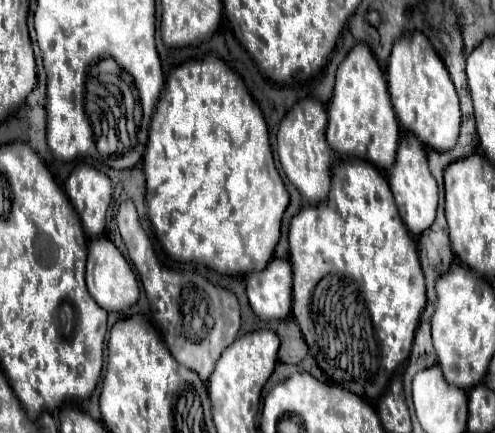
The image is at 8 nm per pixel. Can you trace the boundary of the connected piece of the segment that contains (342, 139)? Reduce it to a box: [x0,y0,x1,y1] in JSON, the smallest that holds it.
[328,44,398,172]

